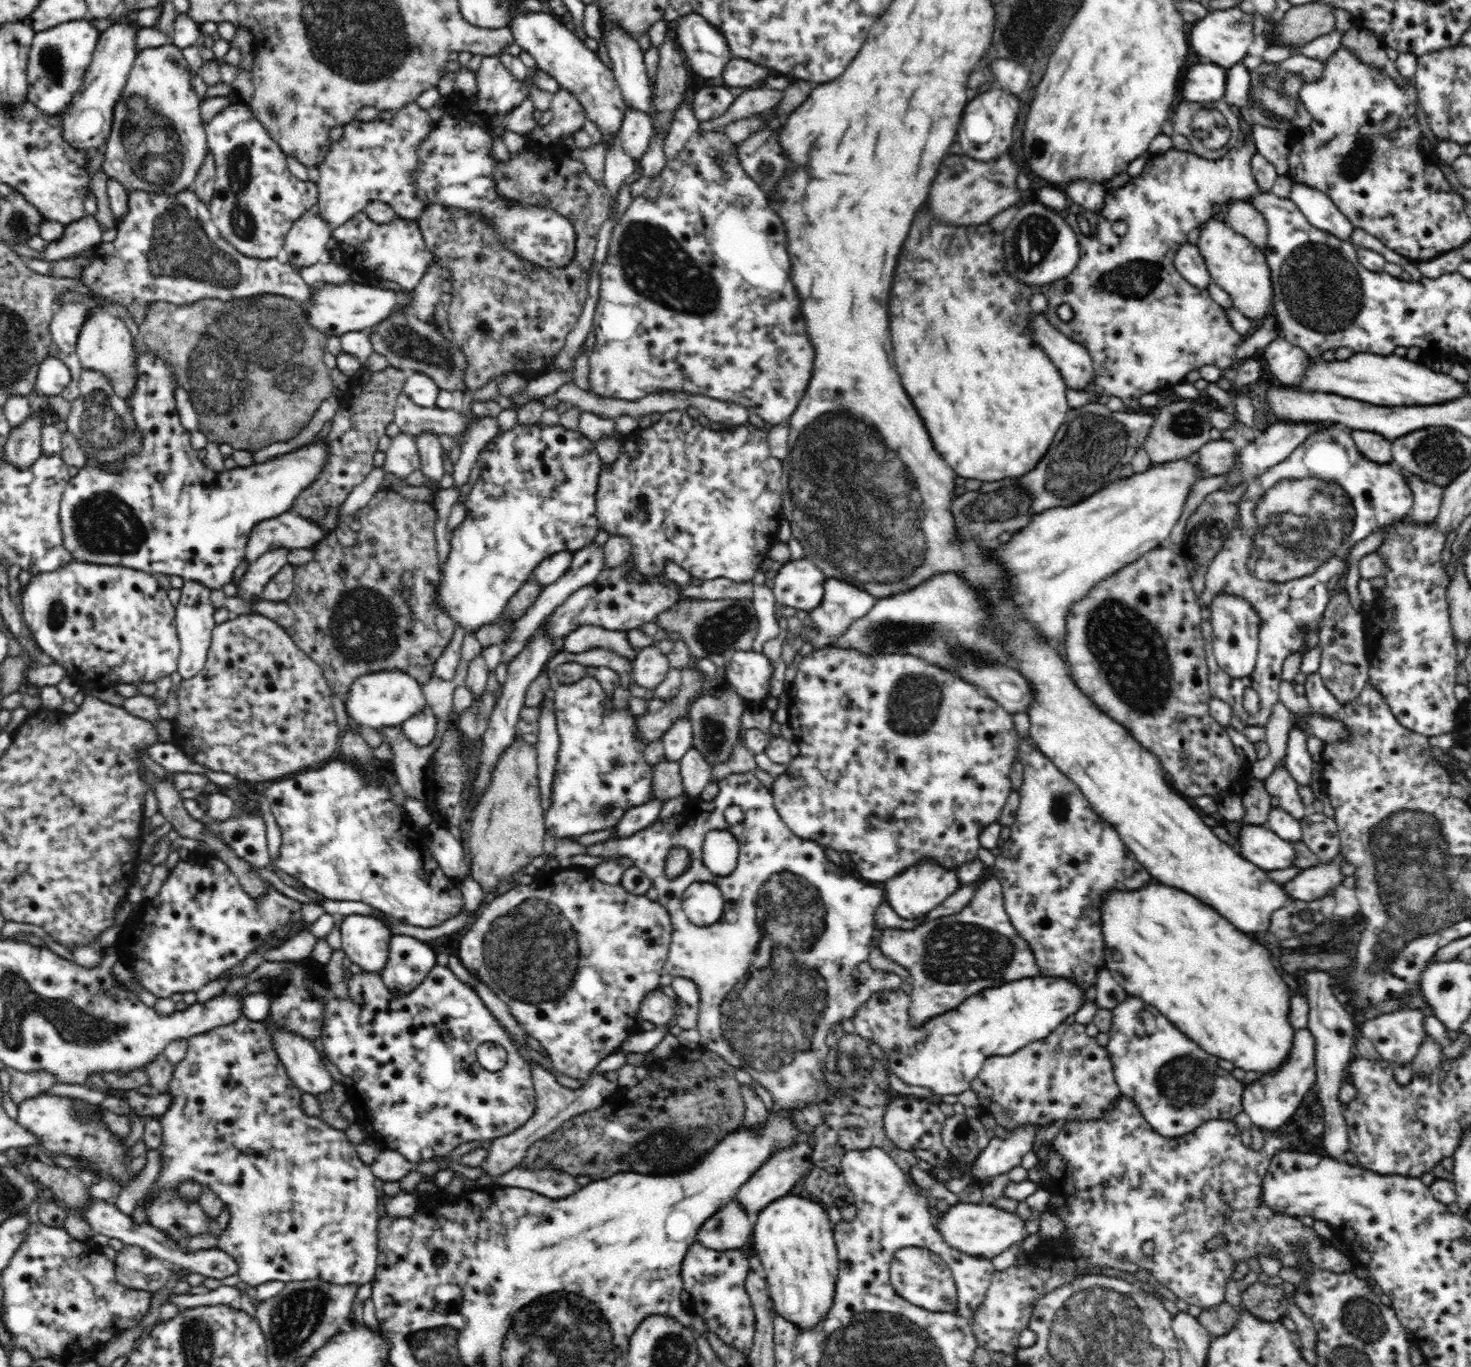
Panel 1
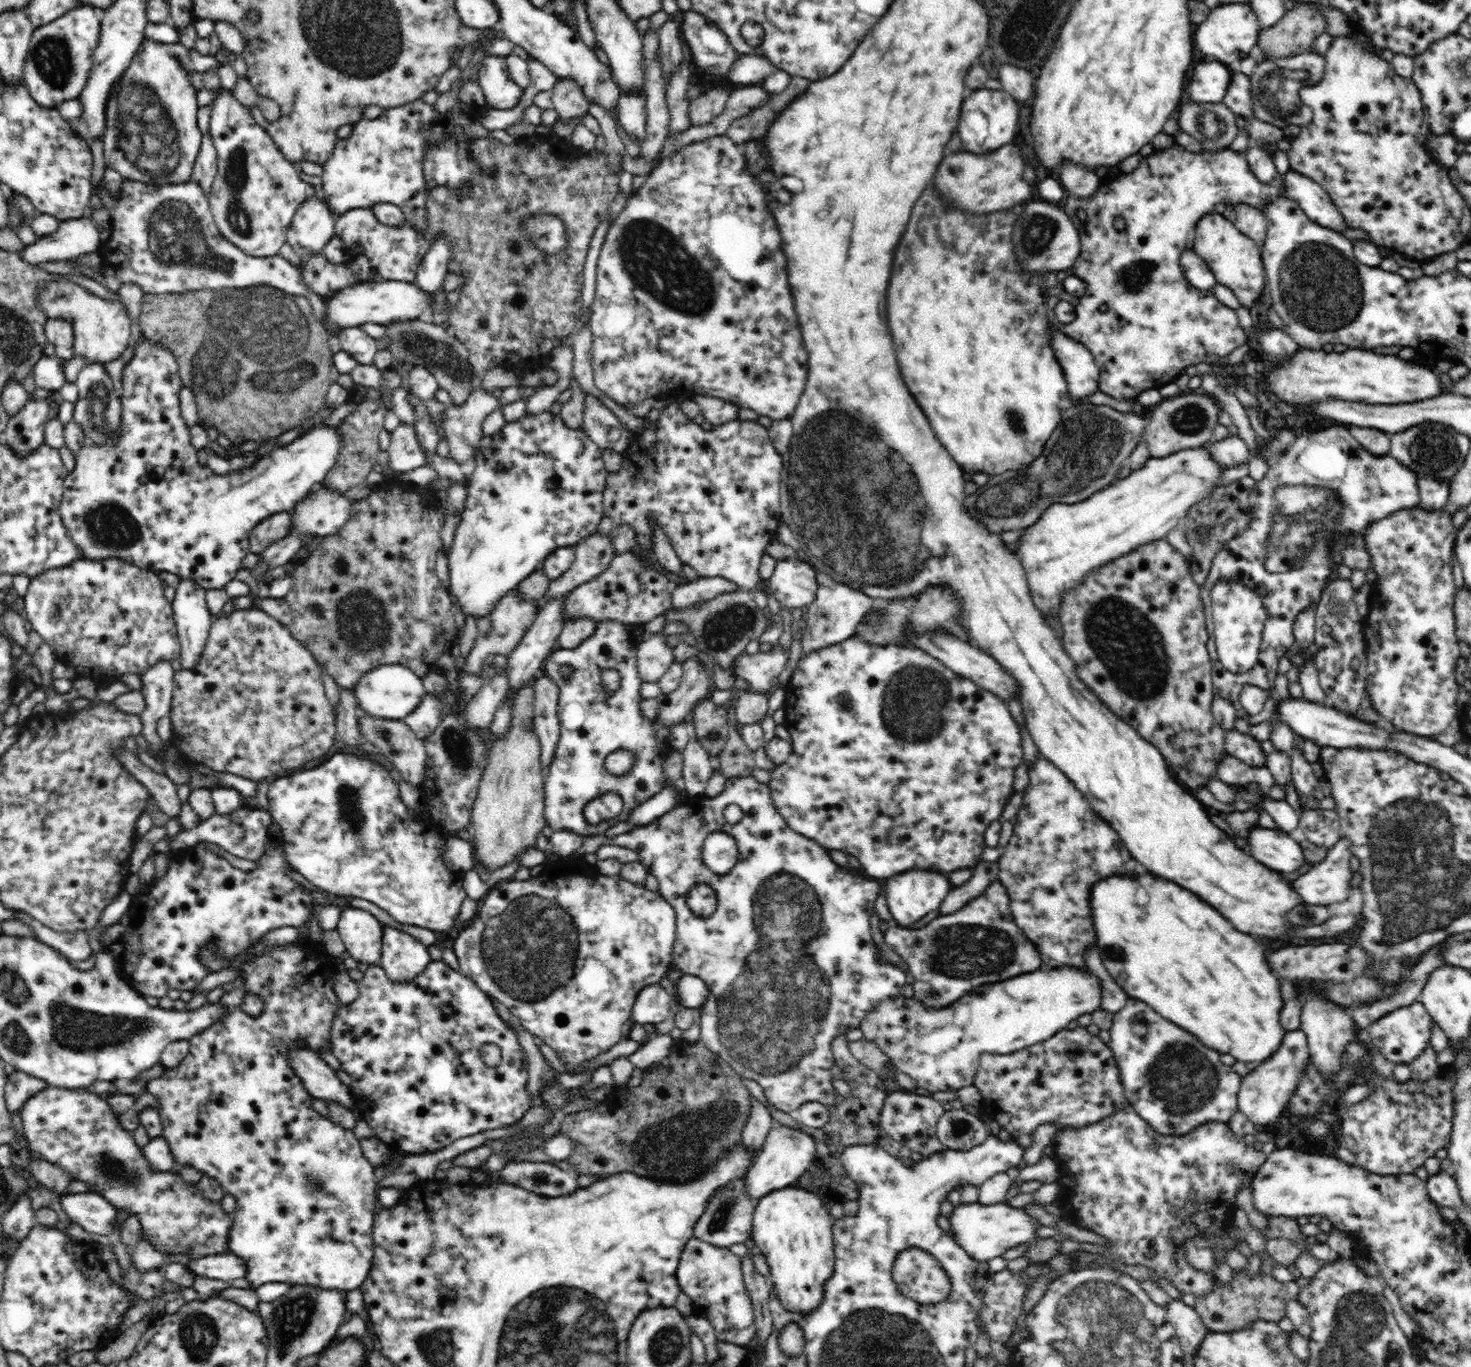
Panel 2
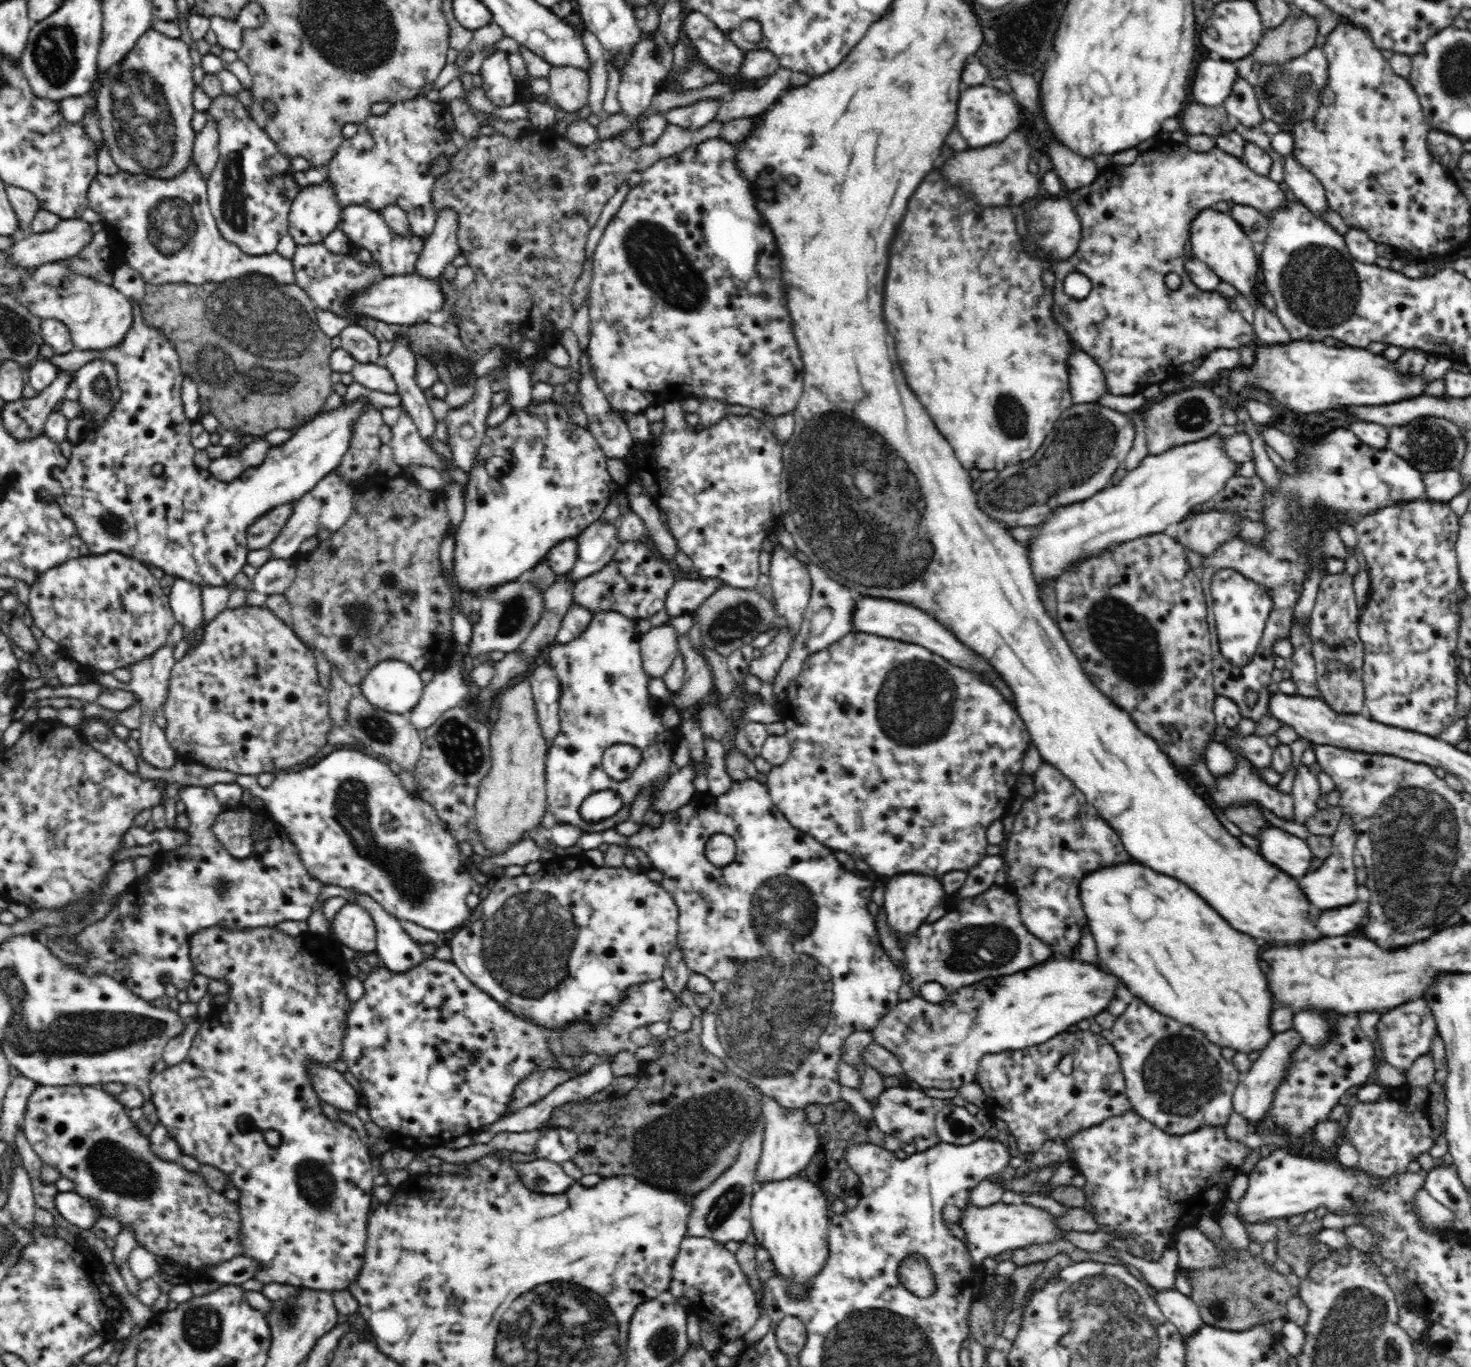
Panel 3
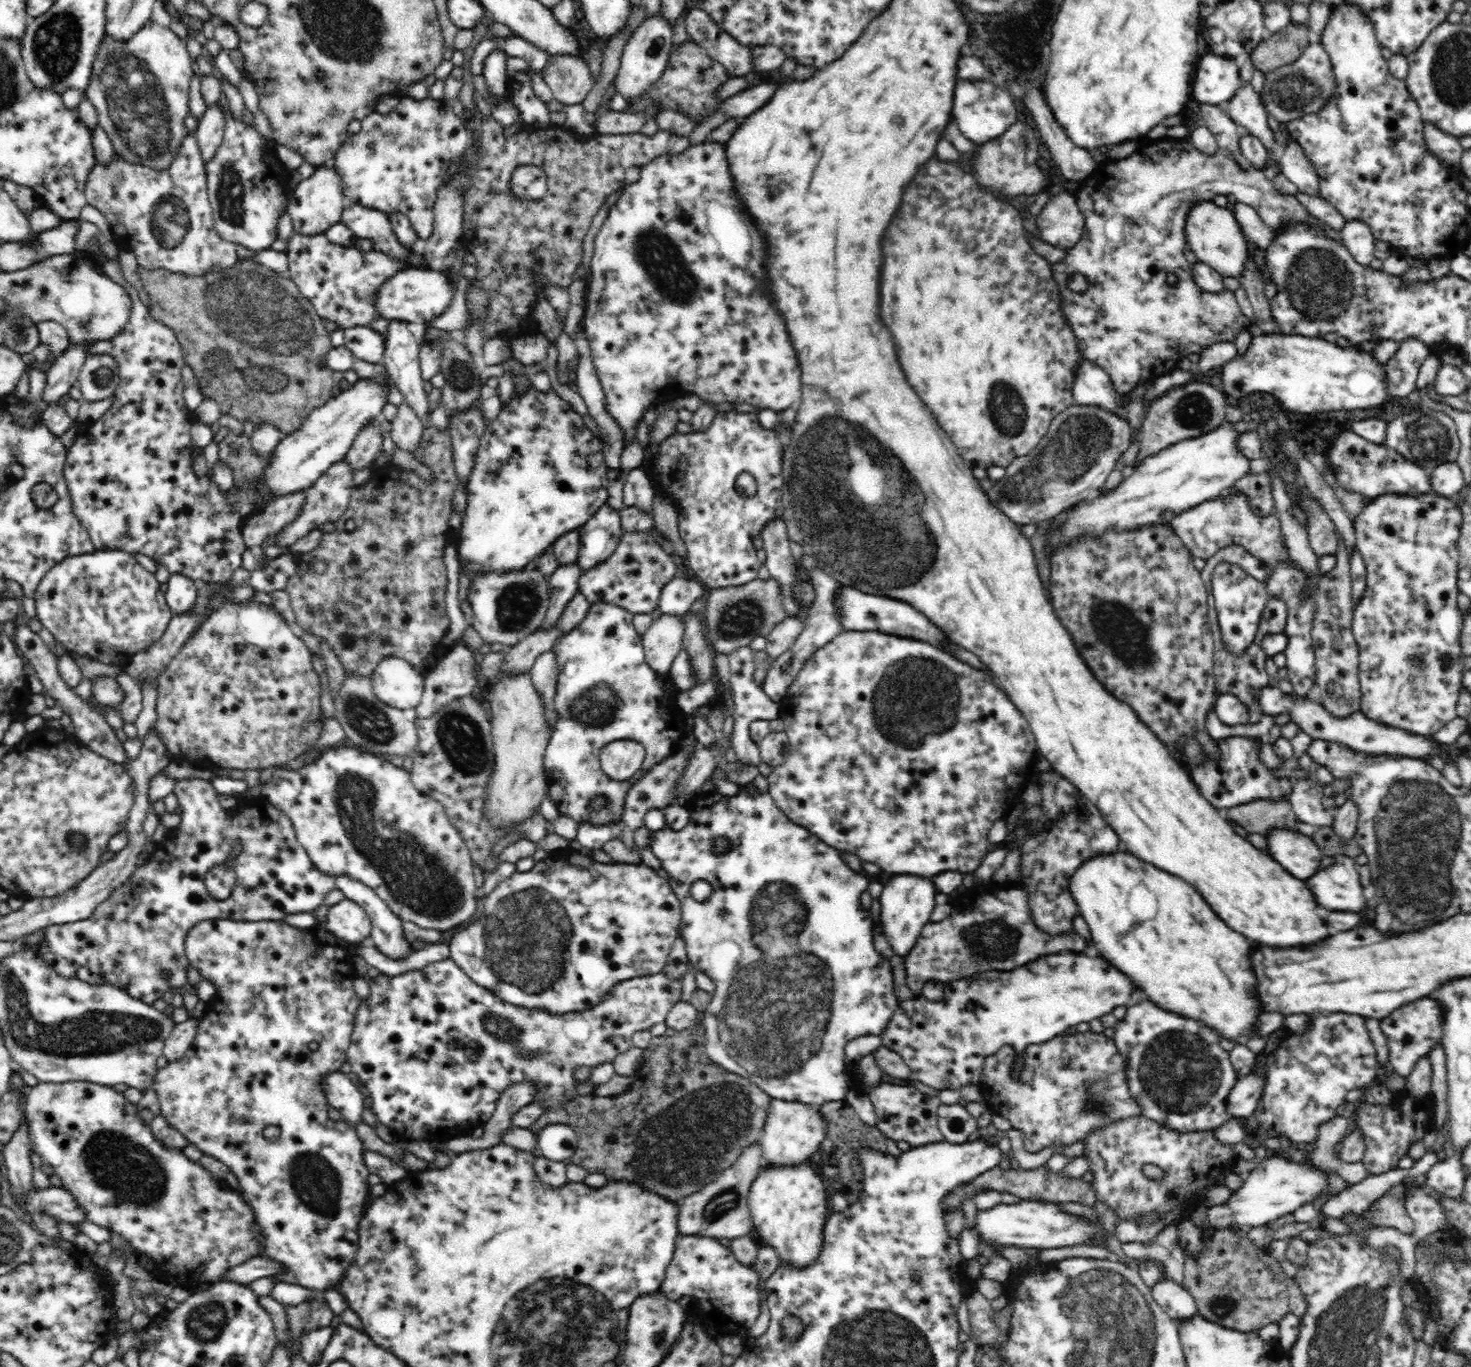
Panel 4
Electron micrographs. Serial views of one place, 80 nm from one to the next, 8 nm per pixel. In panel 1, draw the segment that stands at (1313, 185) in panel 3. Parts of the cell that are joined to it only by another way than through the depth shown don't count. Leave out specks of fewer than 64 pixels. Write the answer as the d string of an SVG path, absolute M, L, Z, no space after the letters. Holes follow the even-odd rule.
M1293 182L1289 199L1304 214L1310 225L1346 242L1351 240L1355 227L1324 192Z

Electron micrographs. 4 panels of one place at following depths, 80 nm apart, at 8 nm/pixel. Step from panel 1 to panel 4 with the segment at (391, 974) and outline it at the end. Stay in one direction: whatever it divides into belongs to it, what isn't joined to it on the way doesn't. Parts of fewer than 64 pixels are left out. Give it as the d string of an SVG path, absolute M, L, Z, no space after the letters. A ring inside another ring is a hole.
M198 778L179 780L173 793L182 808L177 836L171 838L158 836L155 850L150 854L146 864L136 868L130 880L122 882L122 886L118 886L110 894L110 898L104 900L105 902L92 912L90 918L42 928L45 941L34 945L38 949L38 957L42 957L62 977L76 977L92 984L110 983L124 989L130 997L152 1005L155 1000L162 998L168 988L180 988L188 983L186 974L189 960L185 953L185 940L188 931L196 924L216 918L236 922L283 920L288 914L313 912L324 904L326 895L334 889L341 890L345 898L353 900L368 913L371 922L371 945L384 956L400 960L408 958L408 954L413 952L411 942L404 937L402 919L390 911L386 902L369 886L358 880L343 874L335 876L320 872L312 864L306 849L298 842L291 820L274 808L267 798L256 797L252 806L240 806L240 811L237 811L233 806L224 806L220 794L216 792L210 780ZM234 843L242 845L242 852L230 860ZM224 862L232 864L236 881L230 896L219 900L210 895L206 889L204 876L208 874L210 868Z

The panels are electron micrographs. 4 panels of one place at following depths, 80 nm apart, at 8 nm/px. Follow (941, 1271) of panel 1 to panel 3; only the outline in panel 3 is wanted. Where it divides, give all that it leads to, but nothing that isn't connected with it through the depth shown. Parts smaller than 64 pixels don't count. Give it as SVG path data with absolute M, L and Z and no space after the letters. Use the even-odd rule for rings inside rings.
M916 1253L906 1257L899 1266L899 1281L920 1298L928 1298L936 1290L936 1279L928 1265L928 1259Z

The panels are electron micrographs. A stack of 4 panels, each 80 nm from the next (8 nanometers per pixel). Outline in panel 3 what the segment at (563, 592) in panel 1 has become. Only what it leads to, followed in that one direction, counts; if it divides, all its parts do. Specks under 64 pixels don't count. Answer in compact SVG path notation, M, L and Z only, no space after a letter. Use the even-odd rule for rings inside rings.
M598 518L577 538L577 559L567 572L574 582L600 572L612 560L620 548L614 523L606 523Z

